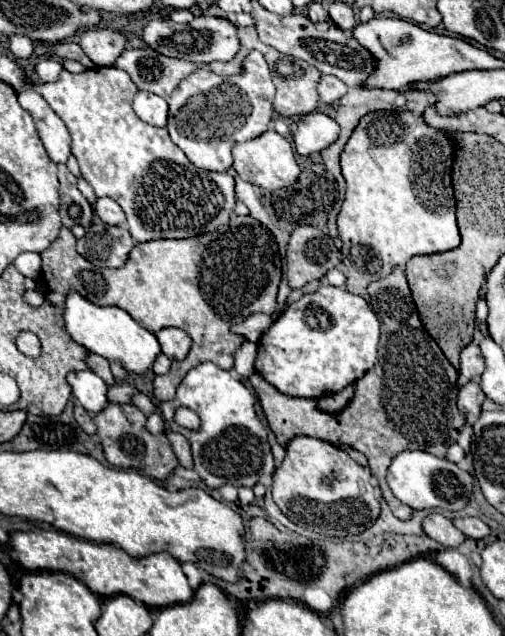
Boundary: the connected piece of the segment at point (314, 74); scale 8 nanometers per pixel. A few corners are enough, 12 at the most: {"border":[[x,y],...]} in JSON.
{"border":[[239,28],[241,50],[211,62],[221,76],[259,50],[277,86],[275,110],[303,116],[319,108],[321,72],[263,44],[257,28]]}

